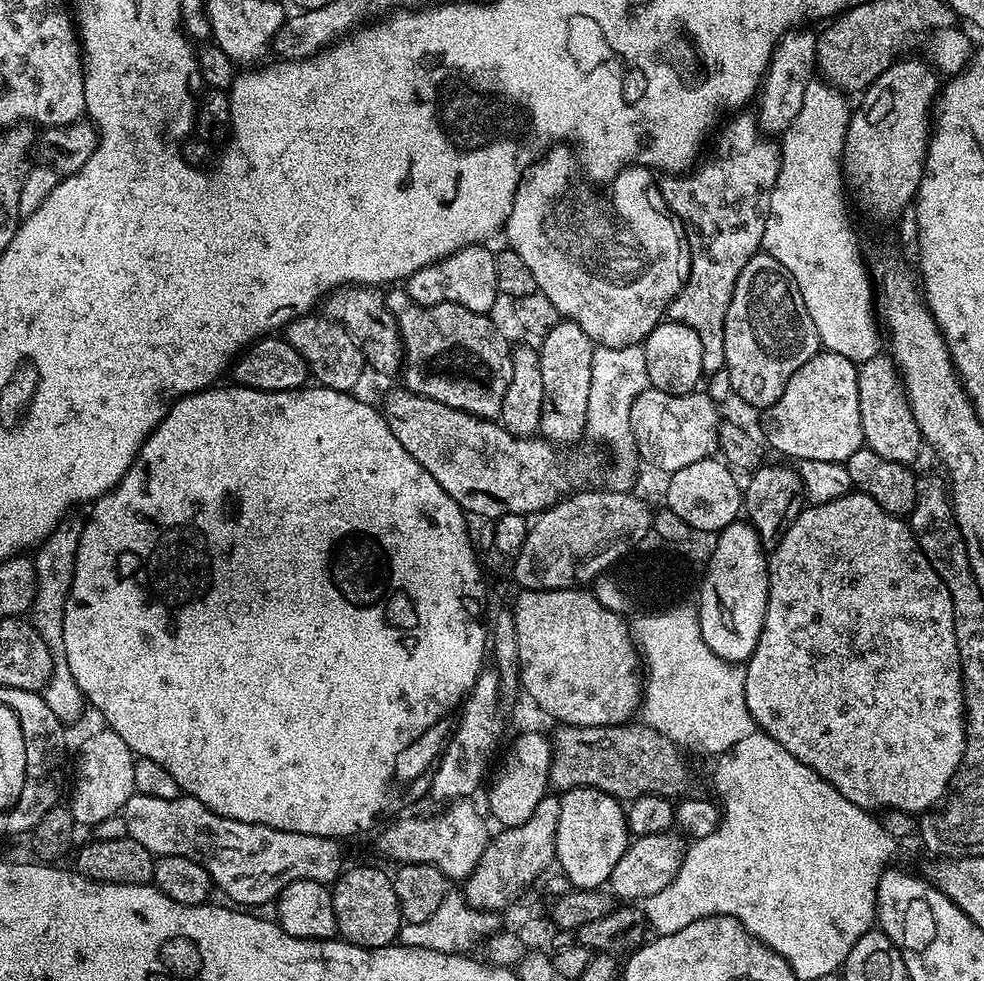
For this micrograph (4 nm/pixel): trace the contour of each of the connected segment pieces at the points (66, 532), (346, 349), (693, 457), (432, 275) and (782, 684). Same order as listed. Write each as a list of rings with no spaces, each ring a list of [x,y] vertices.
[[[69,514],[54,526],[54,530],[44,543],[34,552],[36,566],[36,598],[34,601],[34,623],[41,638],[52,651],[52,677],[42,690],[44,701],[54,710],[54,714],[61,722],[76,720],[86,709],[84,695],[78,690],[78,682],[74,682],[74,674],[70,674],[70,666],[64,660],[64,643],[62,642],[62,622],[64,621],[64,607],[68,591],[74,578],[74,566],[78,554],[78,542],[82,538],[85,517],[83,515]]]
[[[323,314],[300,316],[286,325],[286,338],[306,358],[311,379],[317,385],[339,392],[352,392],[366,373],[366,361],[355,338],[341,324]]]
[[[649,386],[630,406],[630,426],[632,437],[636,443],[636,454],[641,461],[644,460],[652,468],[657,468],[663,474],[671,474],[688,466],[699,459],[711,457],[717,451],[718,430],[722,423],[718,404],[708,396],[704,390],[678,394],[666,394],[662,390]]]
[[[471,244],[441,260],[435,260],[430,266],[422,266],[406,281],[406,290],[414,302],[422,306],[435,304],[457,304],[471,312],[491,313],[491,308],[498,301],[496,290],[496,252],[484,244]]]
[[[855,490],[842,498],[834,498],[834,502],[812,504],[801,509],[792,524],[786,528],[784,536],[777,541],[768,556],[768,605],[766,606],[766,618],[762,626],[762,634],[758,638],[758,646],[751,658],[746,661],[744,689],[746,690],[746,706],[750,710],[752,721],[756,723],[757,729],[765,732],[770,738],[774,738],[782,746],[786,746],[786,750],[790,750],[790,754],[794,754],[794,758],[798,758],[803,764],[810,766],[822,779],[830,782],[830,786],[834,786],[834,790],[838,790],[838,794],[842,794],[842,798],[850,798],[850,802],[854,802],[859,808],[869,810],[877,810],[876,808],[880,808],[879,810],[892,809],[911,814],[923,814],[937,807],[943,801],[964,757],[964,679],[960,669],[958,638],[954,634],[954,606],[952,605],[950,590],[946,590],[946,582],[942,582],[942,578],[938,578],[934,566],[930,566],[926,554],[922,554],[922,550],[916,541],[916,535],[912,533],[911,527],[901,517],[891,516],[886,510],[882,510],[882,506],[878,506],[878,502],[874,502],[874,498],[870,498],[864,492]]]

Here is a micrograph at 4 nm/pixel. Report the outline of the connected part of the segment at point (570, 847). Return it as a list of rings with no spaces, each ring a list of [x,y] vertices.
[[[571,788],[560,796],[560,805],[555,863],[573,889],[604,888],[630,843],[625,805],[597,788]]]

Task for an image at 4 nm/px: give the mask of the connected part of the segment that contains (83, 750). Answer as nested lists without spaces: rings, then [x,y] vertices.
[[[109,728],[92,733],[86,737],[76,756],[72,790],[68,807],[77,825],[92,826],[110,819],[114,814],[119,815],[129,799],[135,795],[134,764],[135,755],[126,746],[122,738]]]

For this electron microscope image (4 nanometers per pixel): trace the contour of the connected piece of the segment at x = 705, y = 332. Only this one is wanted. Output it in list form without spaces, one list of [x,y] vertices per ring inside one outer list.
[[[733,115],[732,121],[724,129],[719,129],[720,137],[712,153],[709,156],[707,153],[695,167],[683,174],[665,175],[664,180],[659,181],[662,198],[682,229],[686,252],[690,257],[686,264],[684,284],[680,287],[680,293],[673,298],[666,316],[682,326],[690,326],[690,330],[698,334],[698,339],[702,341],[702,366],[708,374],[725,369],[726,310],[730,310],[730,298],[734,298],[734,286],[738,286],[738,274],[742,274],[742,266],[746,266],[746,262],[750,262],[750,258],[761,251],[763,231],[766,229],[767,215],[770,214],[771,194],[780,168],[779,143],[760,131],[755,115],[744,115]]]

